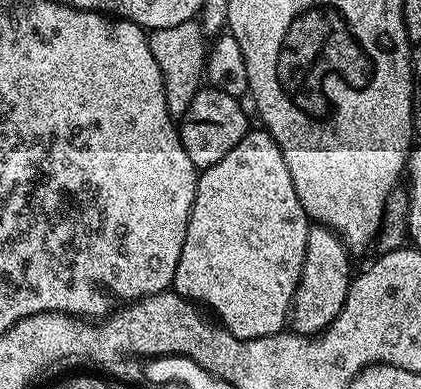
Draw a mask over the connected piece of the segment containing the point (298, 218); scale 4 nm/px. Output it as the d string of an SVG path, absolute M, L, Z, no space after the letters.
M251 128L250 132L244 135L244 139L240 139L240 143L236 143L236 147L232 147L232 151L228 151L228 155L224 155L224 159L220 159L220 163L212 163L212 167L199 172L196 195L184 235L184 247L180 251L180 263L176 263L173 292L185 297L191 303L197 303L199 306L201 306L200 304L207 305L208 308L214 309L215 315L222 320L219 322L240 341L259 341L262 337L283 332L287 328L288 318L292 313L294 292L304 267L304 251L308 247L308 231L311 224L300 199L296 199L296 187L292 185L292 175L288 171L288 163L284 163L284 155L280 151L280 147L271 139L265 129Z

